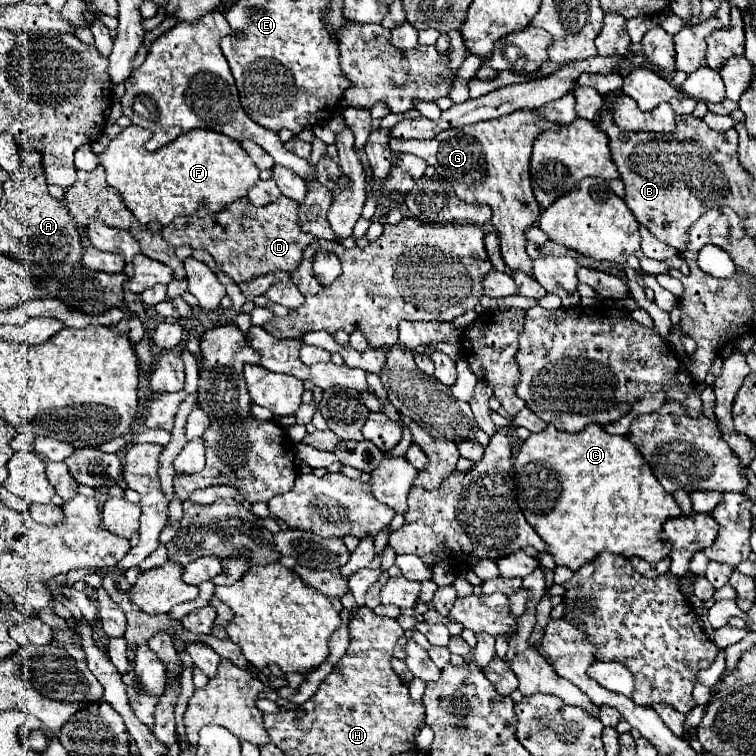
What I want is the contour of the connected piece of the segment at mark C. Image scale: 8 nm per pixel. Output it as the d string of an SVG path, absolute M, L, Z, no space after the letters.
M589 424L577 434L559 432L553 426L547 426L543 432L531 434L523 442L513 470L517 482L517 502L527 522L549 546L549 554L557 566L567 566L575 572L585 562L597 558L603 550L625 558L637 556L649 564L669 556L669 546L659 540L659 532L663 522L681 516L681 510L673 502L673 496L663 490L657 478L653 478L653 472L645 466L645 460L625 436L611 436L599 424Z

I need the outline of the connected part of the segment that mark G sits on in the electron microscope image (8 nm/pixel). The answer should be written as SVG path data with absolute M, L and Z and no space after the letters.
M517 110L505 118L443 130L431 140L401 142L397 138L391 138L389 148L393 152L409 152L423 158L437 170L439 176L443 176L455 188L461 200L489 204L493 210L491 222L499 232L505 264L513 272L525 272L533 276L531 258L525 252L525 232L537 222L541 210L531 190L529 160L535 138L545 130L555 130L557 126L559 124L537 116L535 110Z

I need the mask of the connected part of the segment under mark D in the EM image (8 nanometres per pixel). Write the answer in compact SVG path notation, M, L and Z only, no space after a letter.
M279 196L277 202L269 206L255 208L249 202L237 200L229 204L221 214L211 216L177 216L169 226L161 230L163 238L171 246L191 246L205 248L217 262L217 268L231 276L237 284L247 282L257 276L265 276L277 270L295 270L303 260L305 248L315 240L313 234L307 234L299 226L299 202Z

